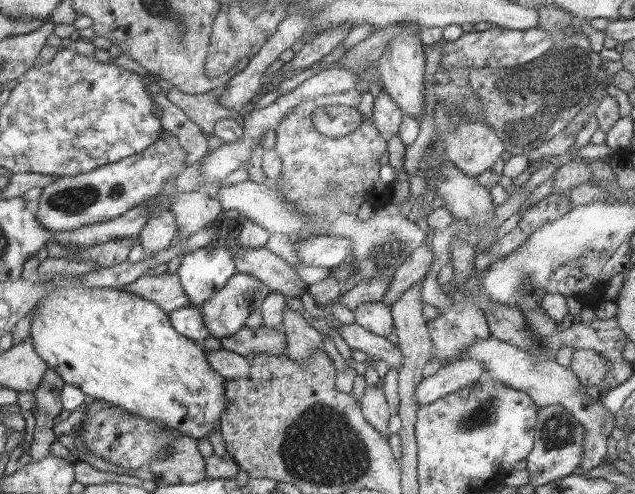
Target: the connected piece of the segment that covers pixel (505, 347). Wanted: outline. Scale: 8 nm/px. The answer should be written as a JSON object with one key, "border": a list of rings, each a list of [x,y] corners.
{"border":[[[489,335],[487,338],[475,339],[472,345],[461,352],[461,360],[478,360],[485,365],[487,377],[499,381],[505,386],[527,393],[538,407],[560,404],[576,417],[586,432],[584,435],[582,461],[579,467],[583,472],[599,466],[606,460],[607,438],[615,427],[618,414],[608,412],[600,400],[592,399],[584,390],[576,374],[569,368],[557,363],[554,358],[543,354],[531,354],[500,339]]]}

